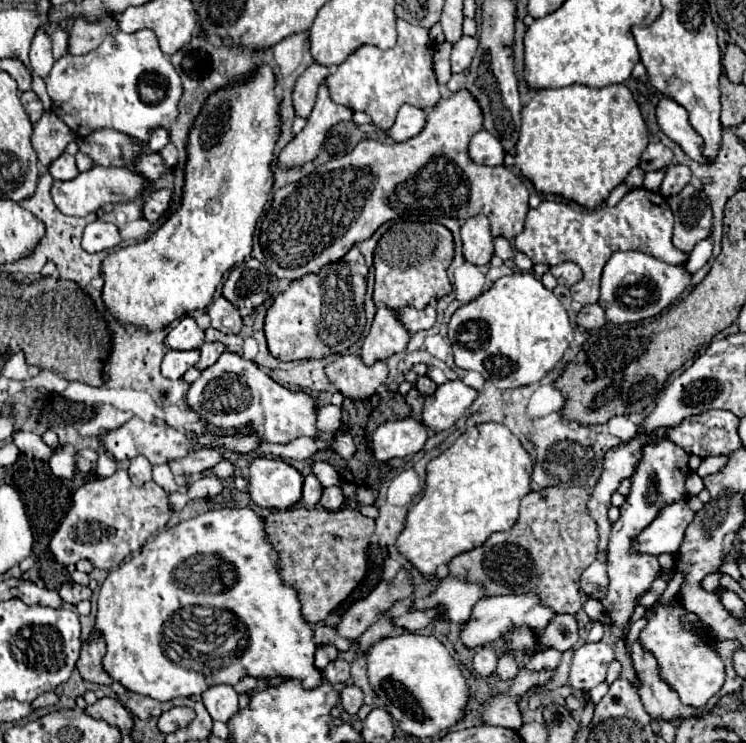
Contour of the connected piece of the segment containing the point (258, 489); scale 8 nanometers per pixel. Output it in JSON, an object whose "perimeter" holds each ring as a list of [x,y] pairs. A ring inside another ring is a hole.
{"perimeter":[[[257,456],[249,466],[249,494],[261,508],[287,510],[301,500],[303,474],[283,460]]]}

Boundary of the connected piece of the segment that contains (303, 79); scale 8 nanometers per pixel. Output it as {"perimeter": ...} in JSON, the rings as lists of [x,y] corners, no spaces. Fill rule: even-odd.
{"perimeter":[[[313,64],[309,66],[297,80],[295,92],[293,92],[293,104],[295,104],[295,114],[301,118],[309,118],[313,106],[315,106],[315,98],[317,98],[317,88],[319,84],[329,76],[329,68],[327,66],[319,66]]]}

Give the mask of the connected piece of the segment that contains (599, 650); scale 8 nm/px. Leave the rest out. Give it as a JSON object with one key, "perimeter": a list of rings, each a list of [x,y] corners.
{"perimeter":[[[587,642],[579,646],[573,654],[573,664],[569,672],[569,686],[573,690],[591,690],[605,682],[609,664],[615,660],[615,652],[605,642]]]}

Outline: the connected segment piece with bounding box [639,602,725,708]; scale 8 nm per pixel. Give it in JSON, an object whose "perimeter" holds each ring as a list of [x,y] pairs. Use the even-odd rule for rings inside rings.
{"perimeter":[[[681,602],[655,604],[653,610],[647,610],[647,626],[639,634],[641,646],[651,652],[657,660],[661,680],[665,680],[677,694],[681,704],[693,708],[705,708],[709,698],[719,694],[725,682],[725,664],[709,640],[709,632],[703,634],[683,628],[683,616],[687,614]]]}

